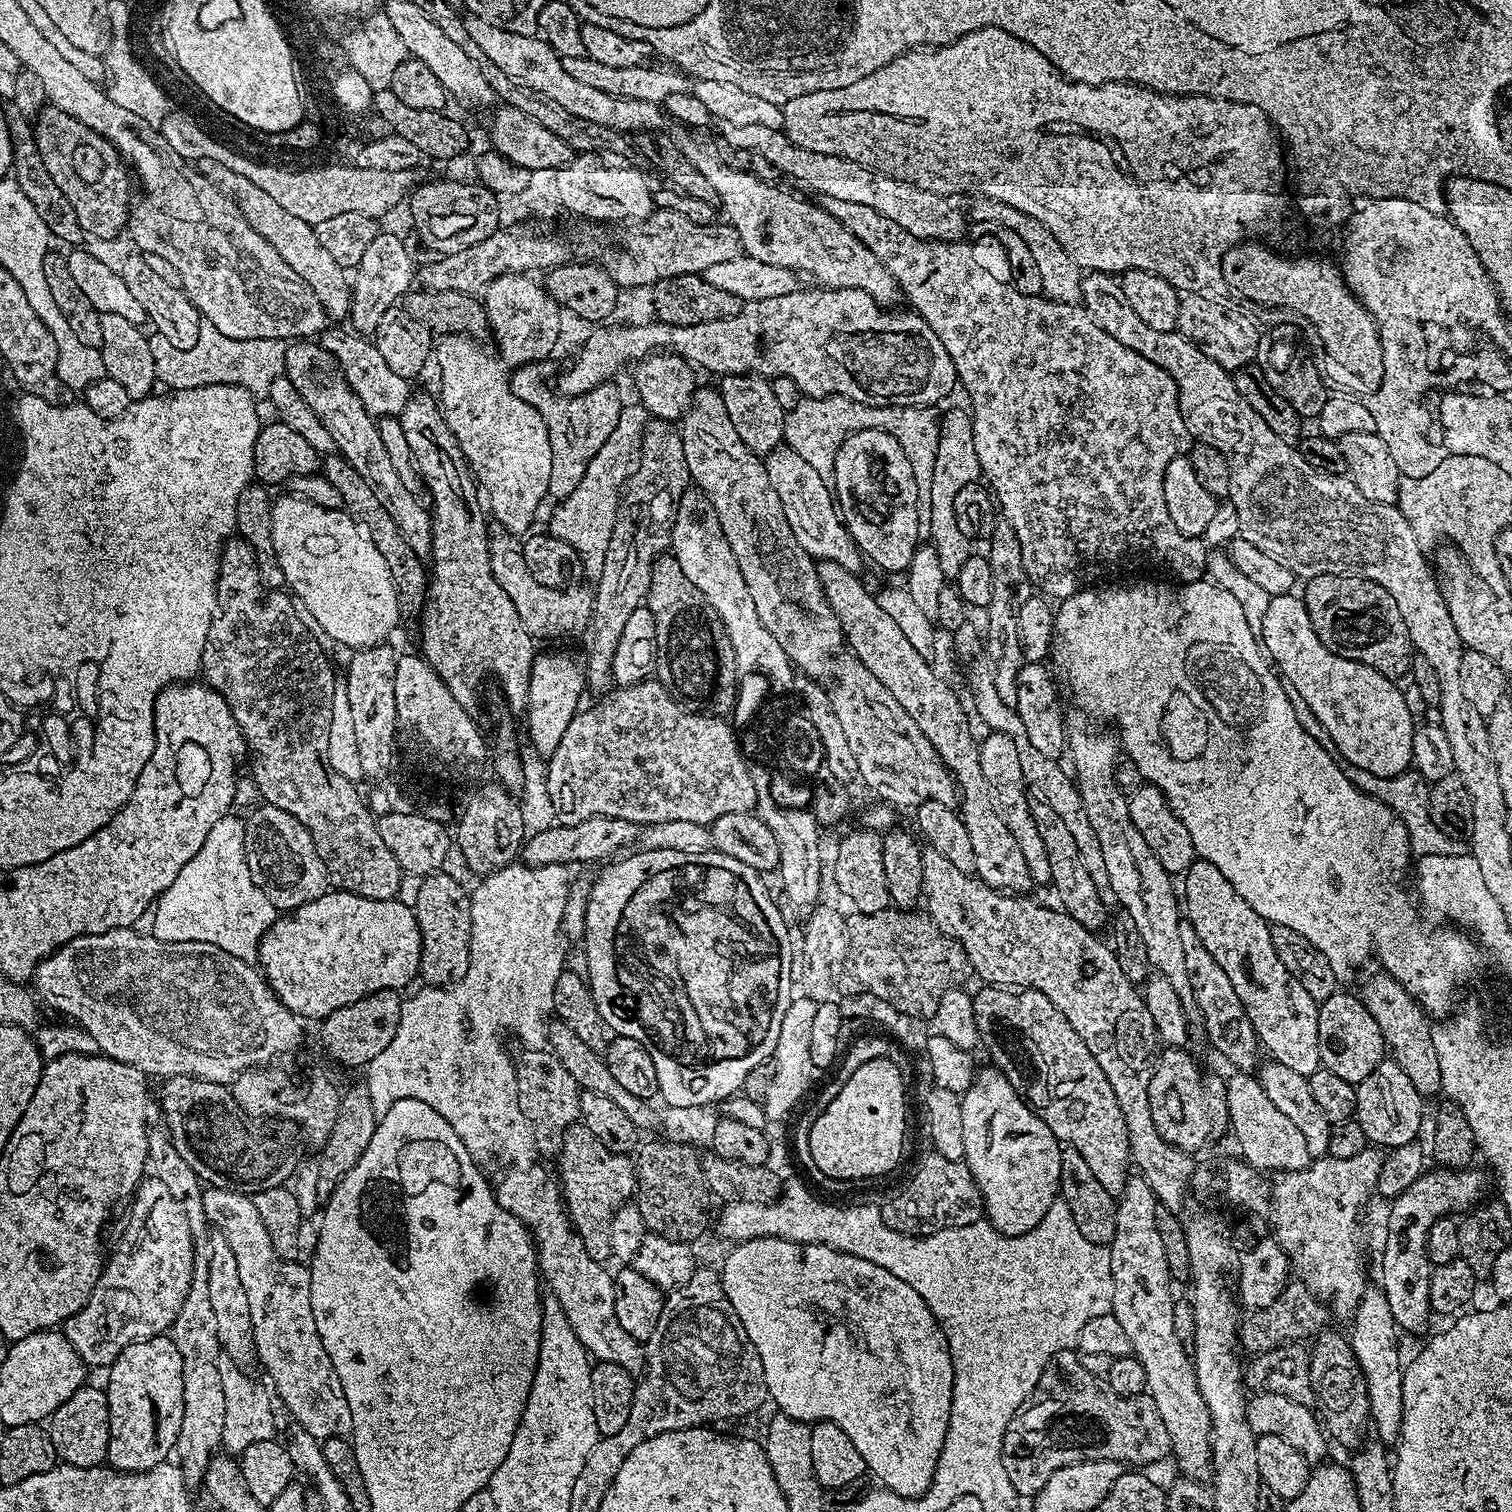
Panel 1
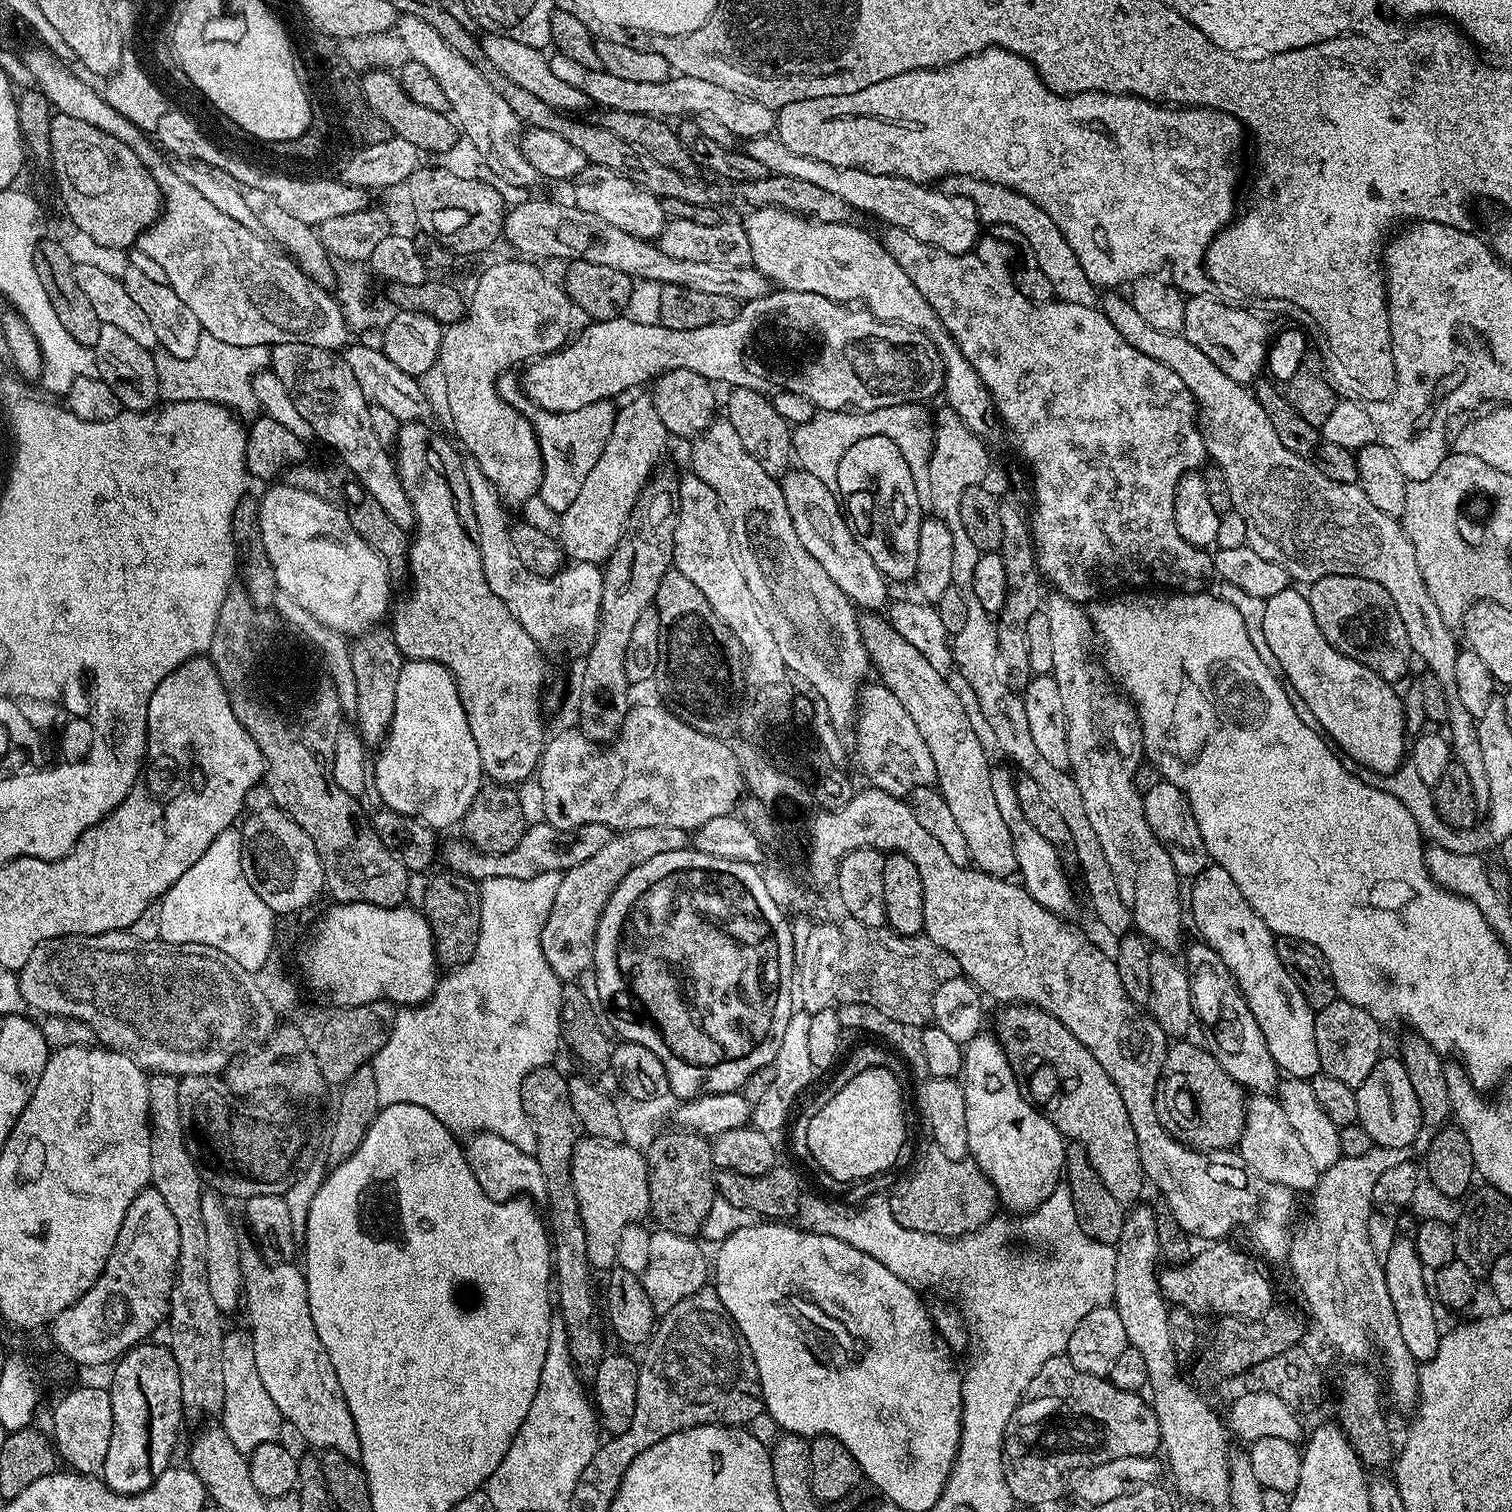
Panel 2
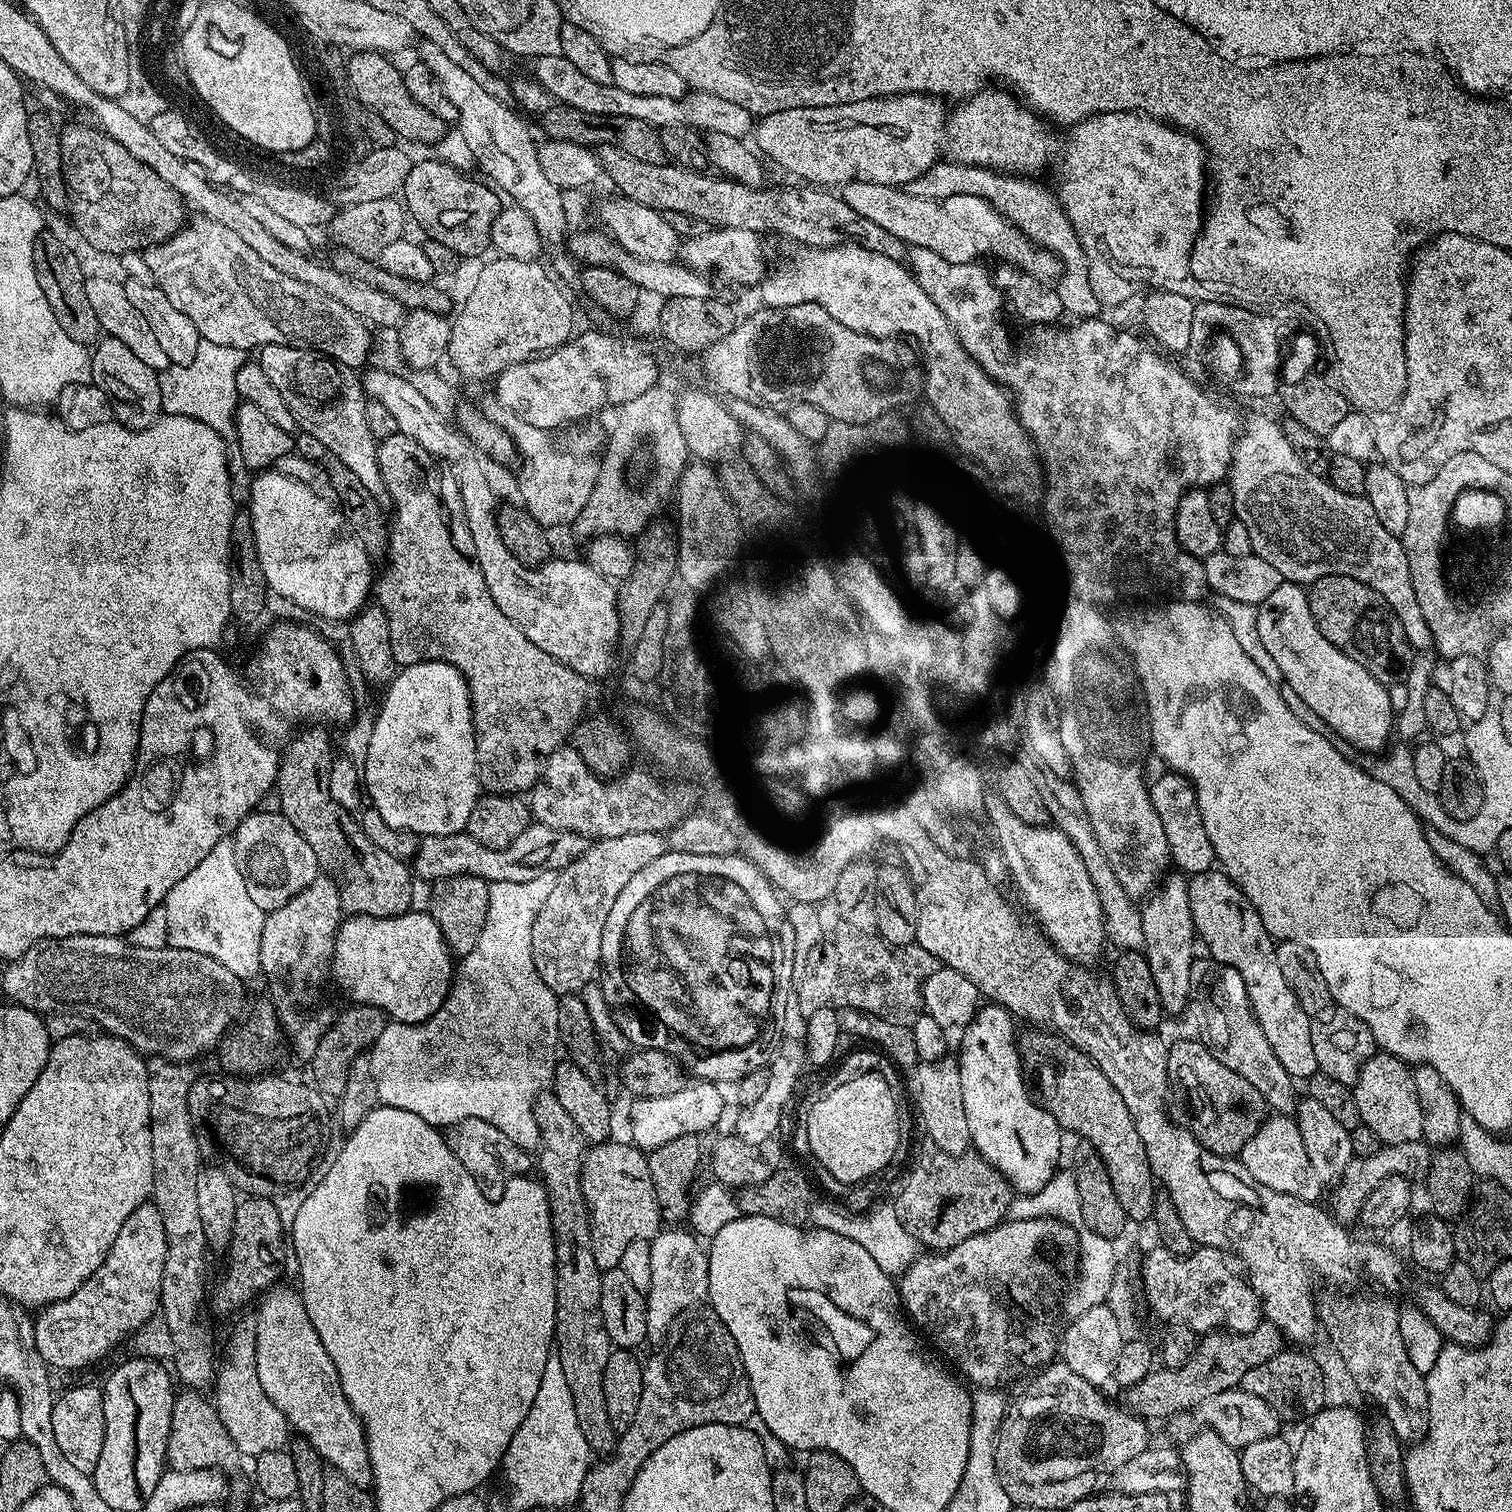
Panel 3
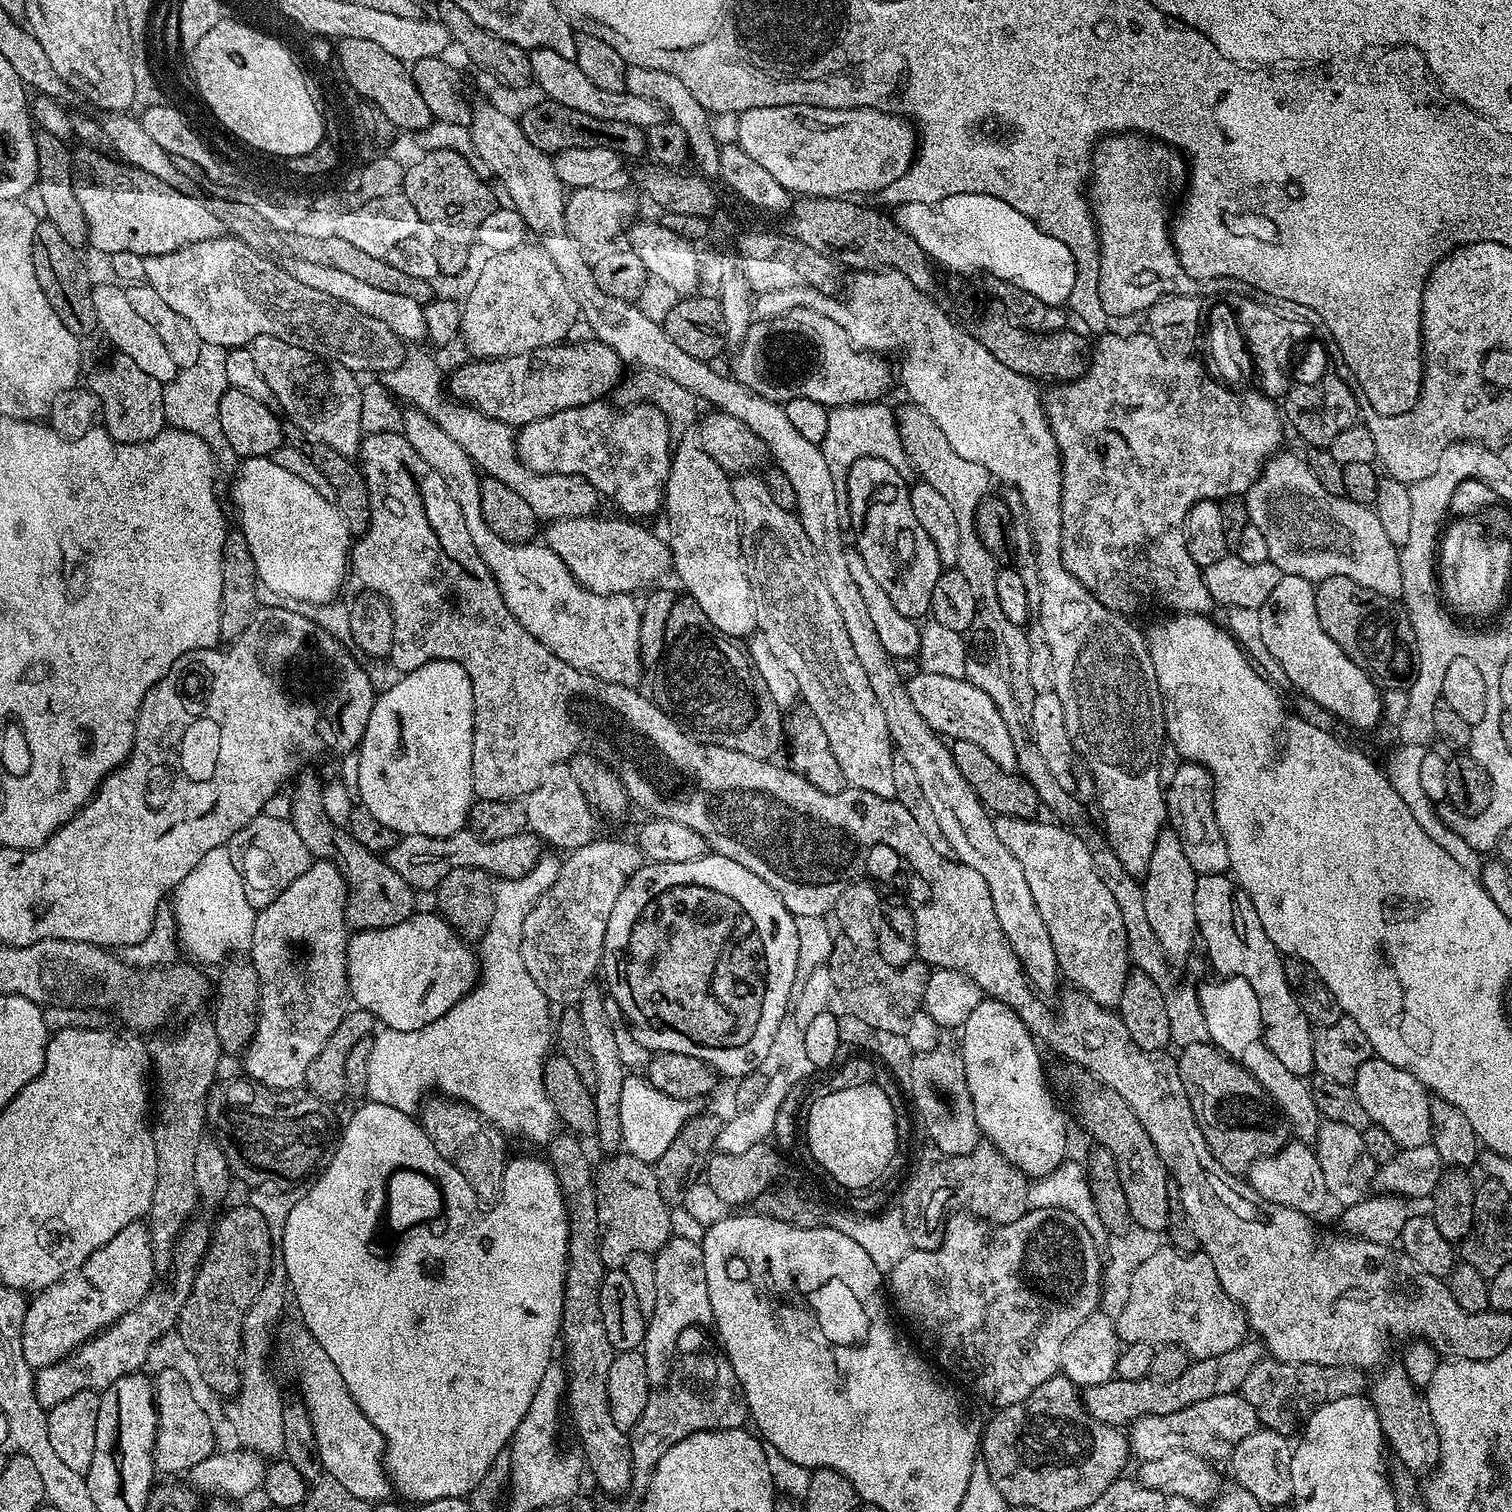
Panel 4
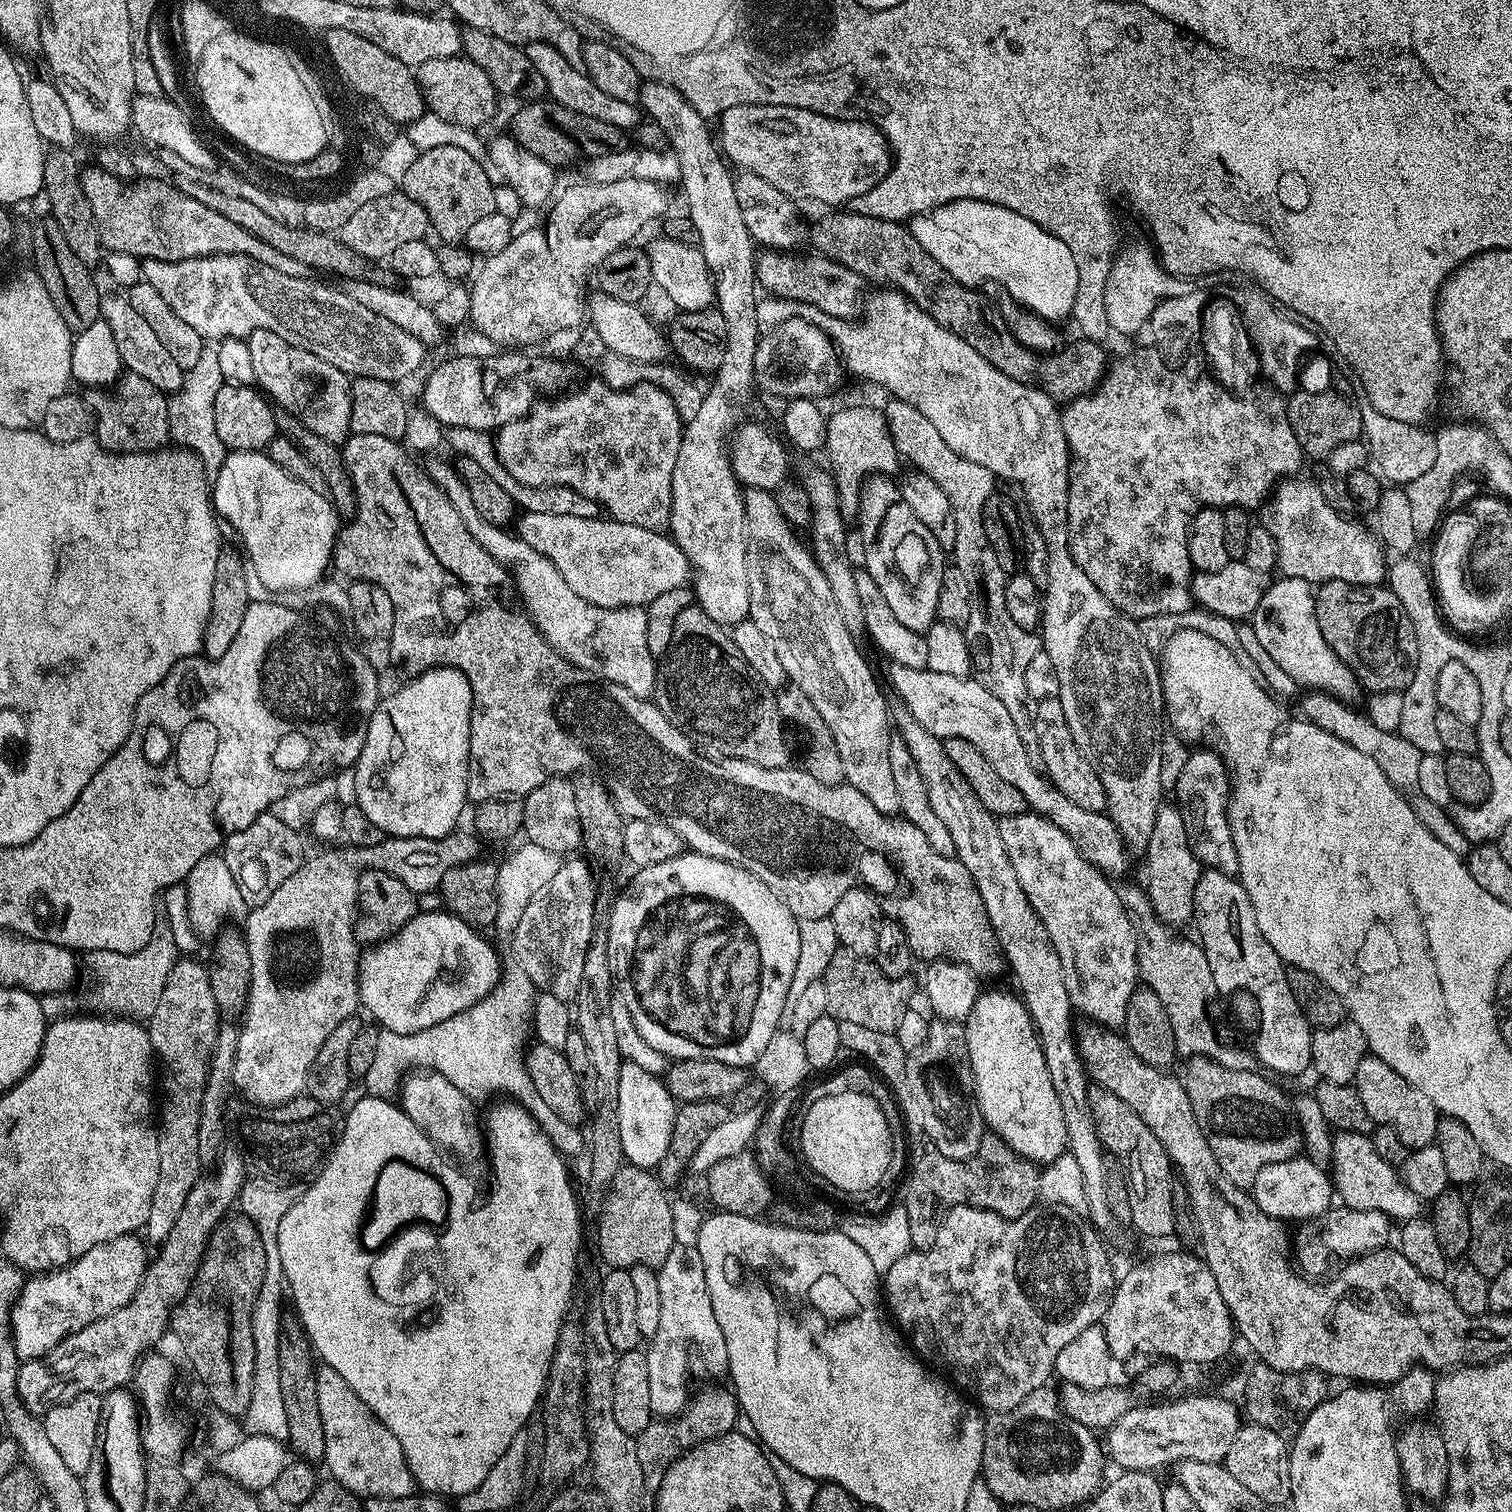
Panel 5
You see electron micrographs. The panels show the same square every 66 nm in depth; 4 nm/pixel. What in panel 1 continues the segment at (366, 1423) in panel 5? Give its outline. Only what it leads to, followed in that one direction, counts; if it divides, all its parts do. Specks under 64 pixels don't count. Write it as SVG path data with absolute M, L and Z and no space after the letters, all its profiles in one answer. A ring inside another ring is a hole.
M208 1186L203 1189L200 1201L209 1225L226 1238L238 1261L238 1279L250 1302L252 1337L259 1367L268 1371L291 1419L300 1424L306 1434L321 1442L335 1436L347 1437L352 1430L350 1406L346 1406L338 1370L334 1370L326 1346L322 1346L318 1322L314 1322L308 1268L295 1260L283 1260L275 1252L251 1195L227 1187Z

